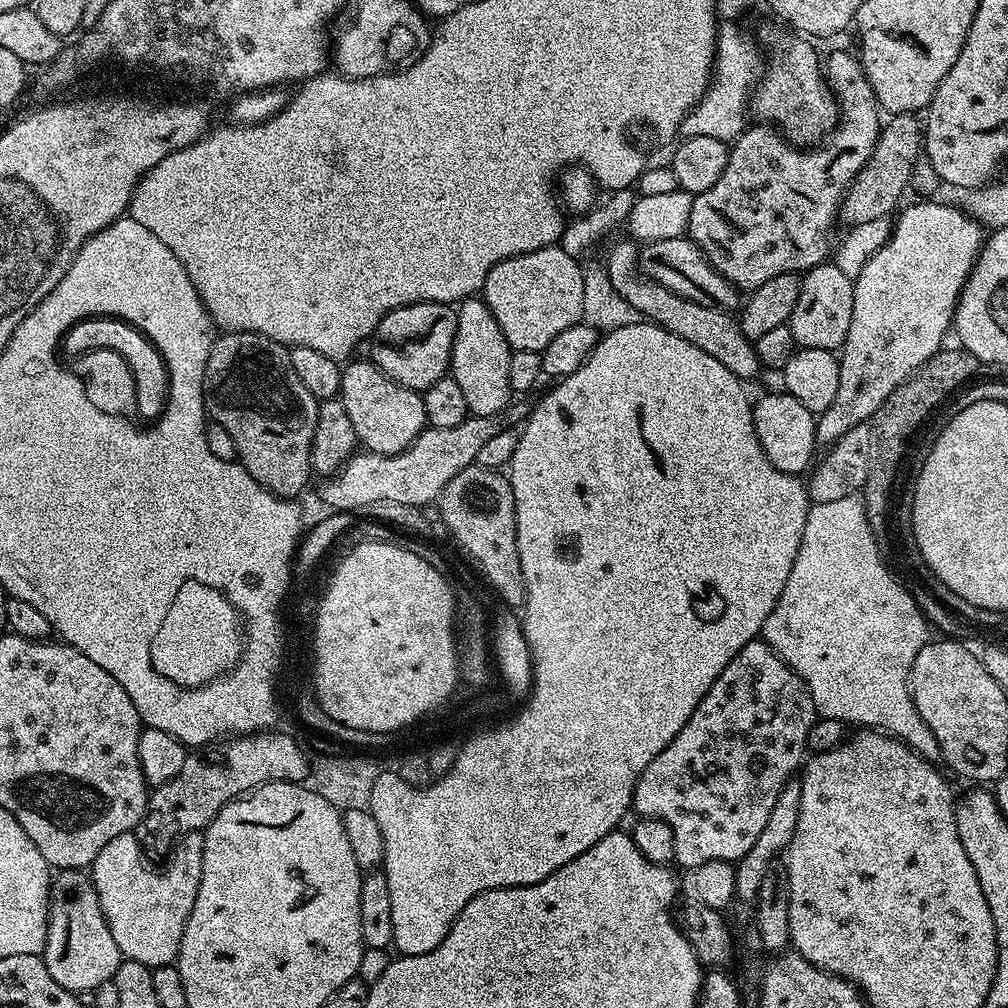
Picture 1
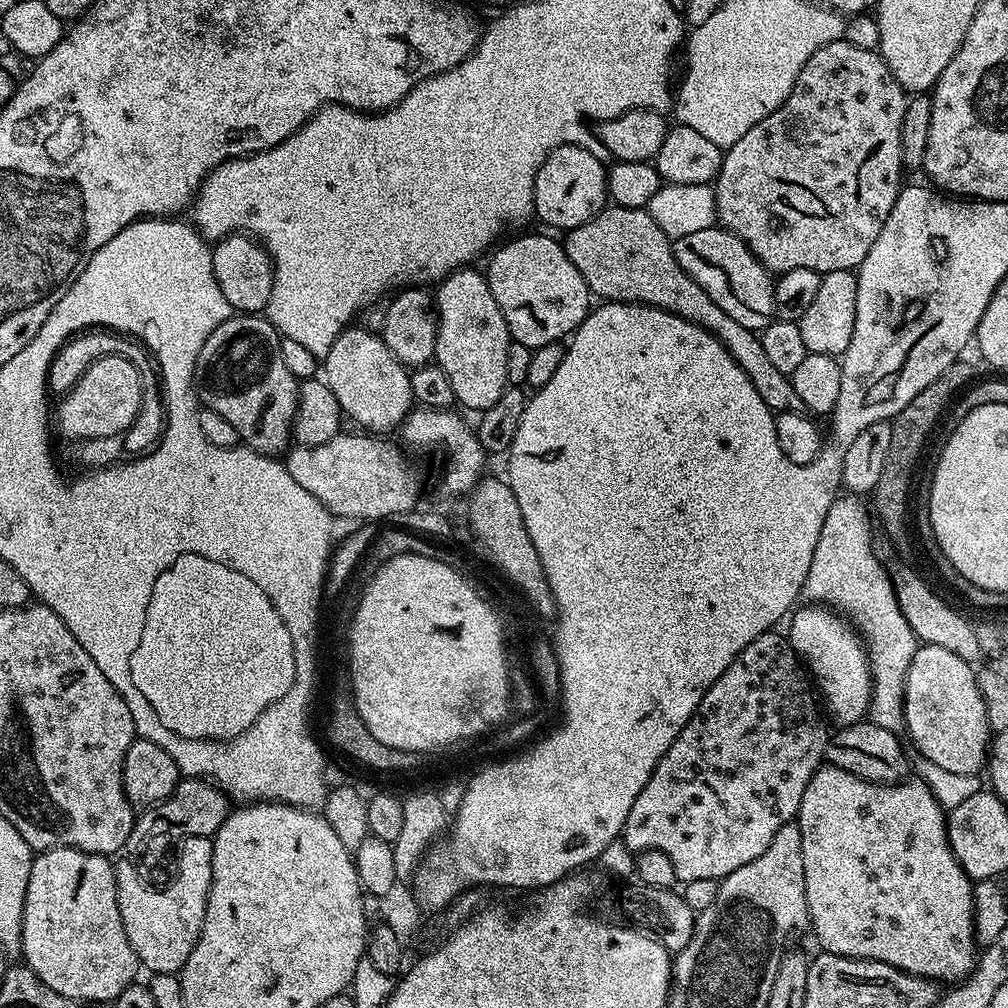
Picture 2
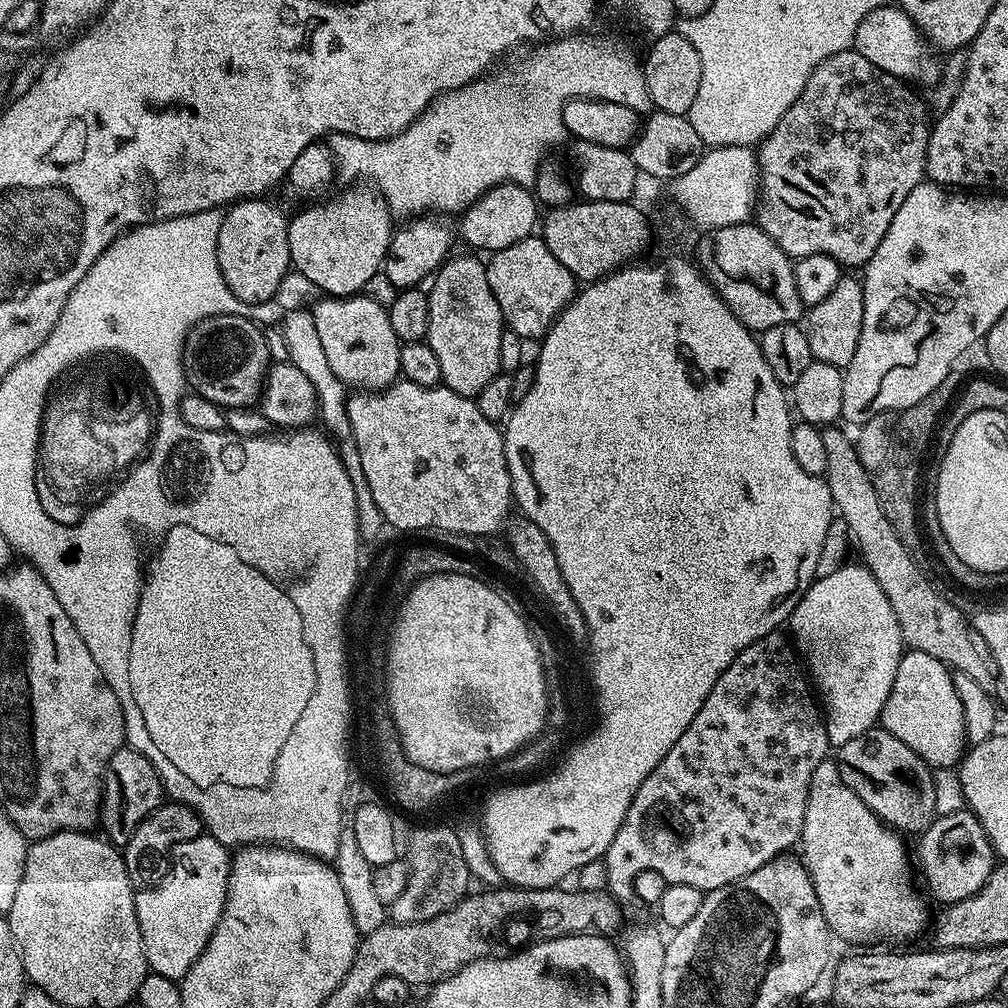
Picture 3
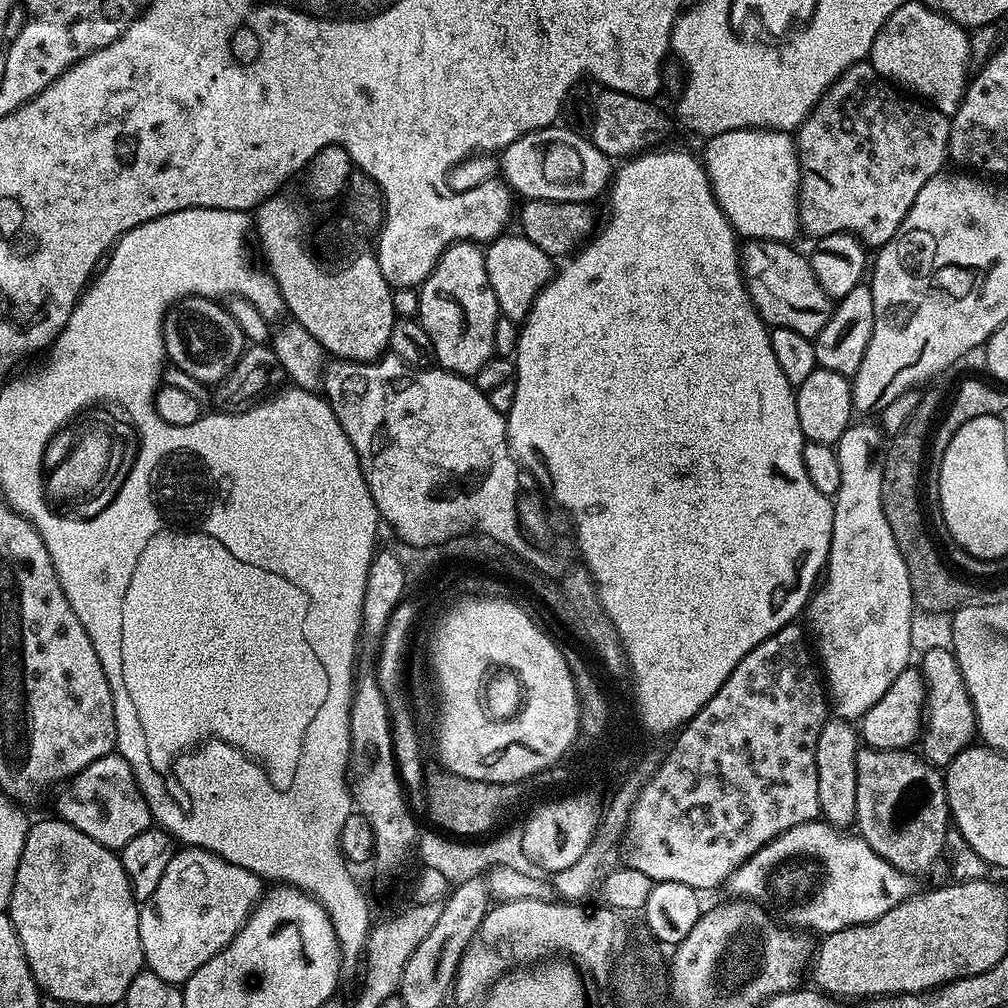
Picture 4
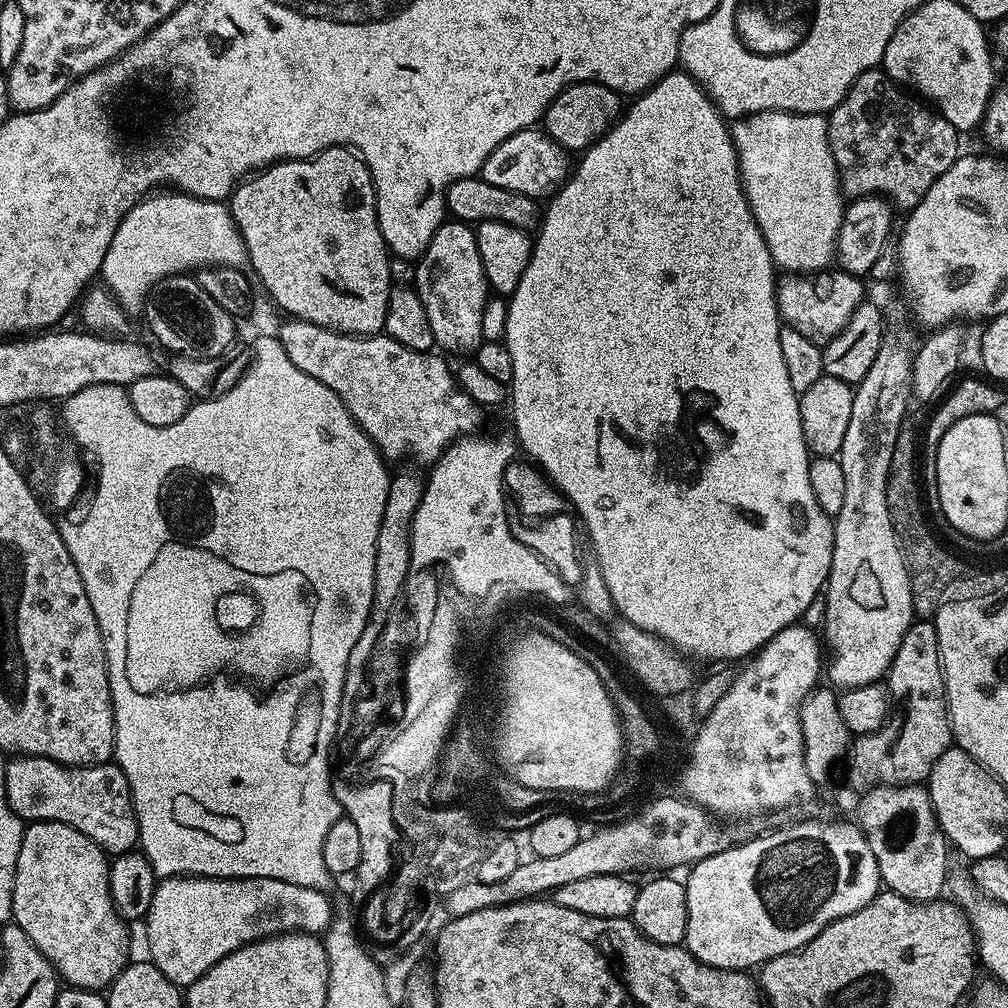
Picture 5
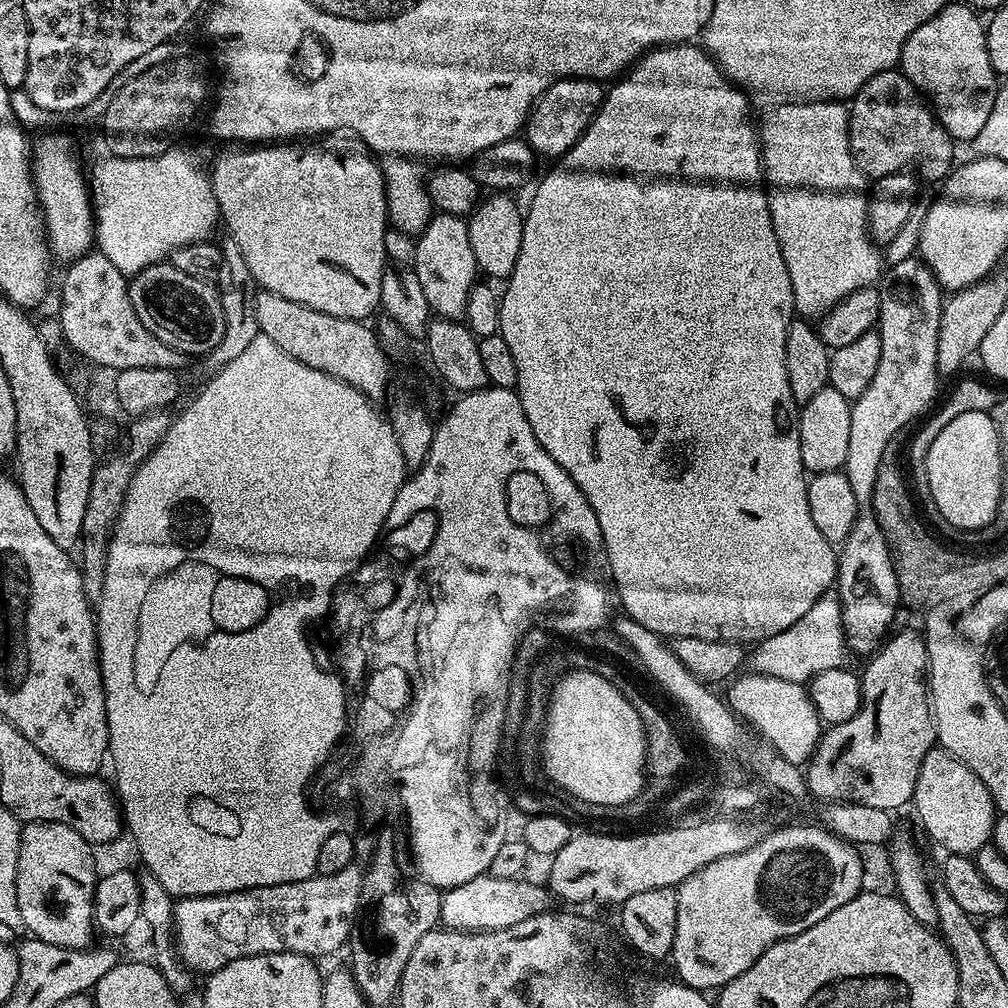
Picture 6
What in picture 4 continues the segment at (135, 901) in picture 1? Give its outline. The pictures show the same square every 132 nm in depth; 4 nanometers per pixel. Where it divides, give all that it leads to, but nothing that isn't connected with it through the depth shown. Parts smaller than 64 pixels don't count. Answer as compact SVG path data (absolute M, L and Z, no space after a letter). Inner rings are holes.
M184 846L173 851L154 894L140 910L138 934L142 938L147 971L158 974L158 978L166 978L171 984L185 984L198 966L206 966L214 954L222 951L239 934L265 891L265 881L258 874L242 870L242 866L234 866L234 862L226 862L210 850Z

